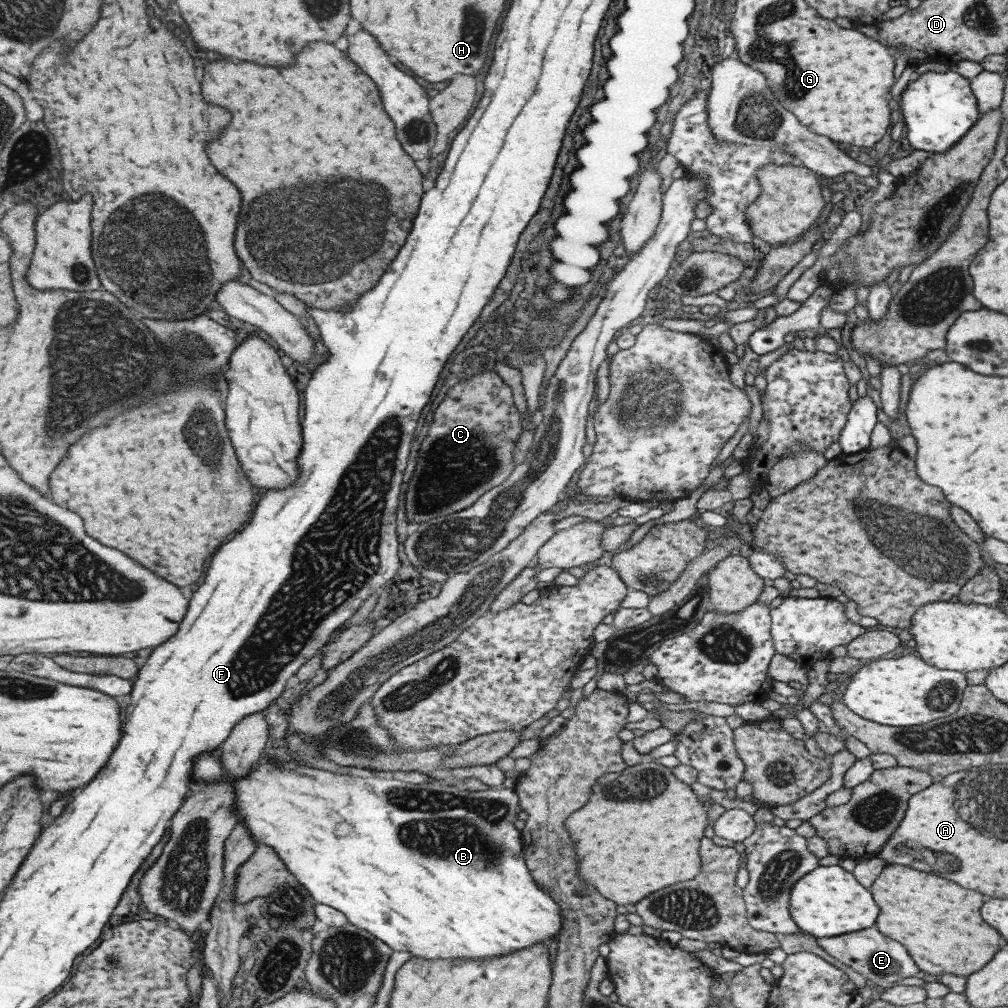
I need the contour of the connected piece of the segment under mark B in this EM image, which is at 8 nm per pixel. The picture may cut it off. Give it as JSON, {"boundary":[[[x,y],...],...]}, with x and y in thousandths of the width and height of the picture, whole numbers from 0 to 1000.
{"boundary":[[[263,753],[263,755],[260,754],[256,759],[252,760],[250,764],[251,766],[244,768],[247,772],[238,770],[237,776],[235,776],[237,804],[234,804],[234,809],[236,810],[237,814],[241,814],[241,817],[247,821],[247,824],[250,825],[251,831],[256,835],[257,839],[265,838],[277,847],[283,854],[283,857],[285,857],[286,862],[293,868],[292,874],[297,875],[307,884],[307,889],[313,896],[323,897],[324,899],[329,899],[330,901],[337,903],[343,909],[346,917],[349,917],[352,921],[356,921],[356,923],[363,923],[368,929],[375,931],[378,935],[381,935],[386,938],[389,944],[403,942],[408,949],[412,948],[414,950],[421,950],[422,952],[433,952],[436,950],[455,950],[455,952],[459,950],[459,952],[465,952],[465,950],[487,950],[487,948],[495,948],[495,946],[505,946],[505,944],[509,944],[509,942],[517,942],[517,940],[527,938],[527,937],[543,935],[548,929],[553,928],[554,931],[554,925],[558,922],[557,903],[554,900],[554,897],[549,895],[549,892],[545,891],[545,888],[538,884],[531,875],[529,875],[522,857],[520,856],[520,837],[516,828],[516,823],[511,822],[511,819],[509,818],[509,815],[513,813],[512,807],[514,805],[510,782],[489,781],[479,785],[464,785],[457,780],[450,781],[441,780],[439,778],[432,779],[432,777],[409,778],[373,768],[371,768],[371,770],[349,770],[345,768],[330,767],[328,765],[313,763],[307,758],[298,758],[298,756],[293,756],[288,753],[286,753],[286,756],[270,756],[270,754]]]}

